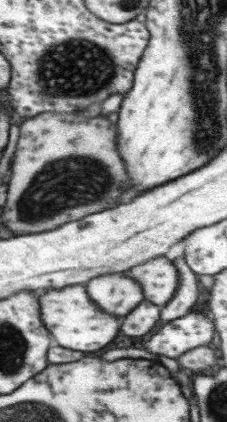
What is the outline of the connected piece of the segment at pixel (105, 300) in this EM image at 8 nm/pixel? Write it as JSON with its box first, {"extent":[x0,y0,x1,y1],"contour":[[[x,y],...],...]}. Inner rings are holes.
{"extent":[86,272,146,317],"contour":[[[121,272],[101,275],[86,286],[90,299],[118,317],[126,317],[146,300],[141,283]]]}

